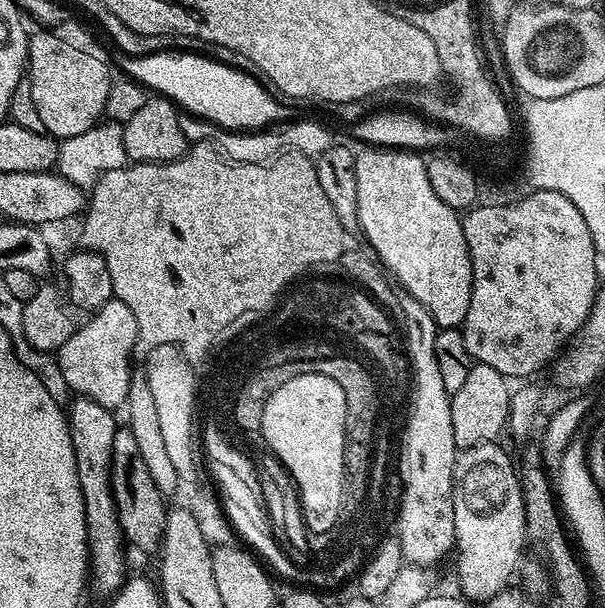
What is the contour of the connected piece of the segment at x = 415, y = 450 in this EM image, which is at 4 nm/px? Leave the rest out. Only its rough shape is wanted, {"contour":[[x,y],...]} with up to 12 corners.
{"contour":[[419,300],[400,313],[412,373],[396,448],[396,535],[410,566],[455,547],[452,393],[439,327]]}

